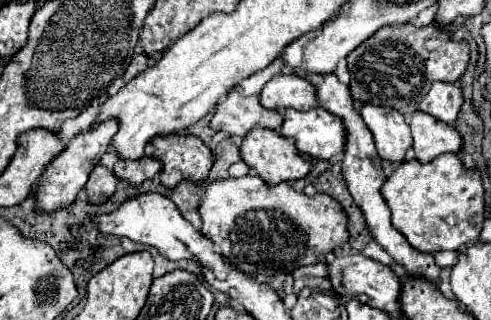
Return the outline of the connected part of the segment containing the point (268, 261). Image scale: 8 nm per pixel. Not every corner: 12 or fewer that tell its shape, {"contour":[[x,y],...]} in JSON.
{"contour":[[215,180],[201,232],[245,274],[291,274],[349,242],[329,194]]}

